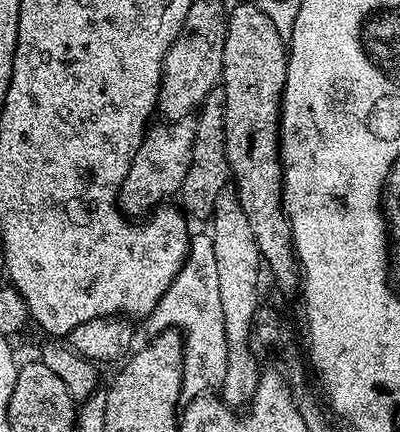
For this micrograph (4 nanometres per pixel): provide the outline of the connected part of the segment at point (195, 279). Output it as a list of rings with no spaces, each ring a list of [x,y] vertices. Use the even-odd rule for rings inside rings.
[[[195,233],[186,262],[181,266],[168,291],[146,317],[149,335],[177,329],[186,335],[184,368],[181,378],[182,402],[203,397],[221,389],[228,366],[227,333],[224,330],[224,310],[220,299],[220,276],[217,274],[212,240],[207,233]]]

